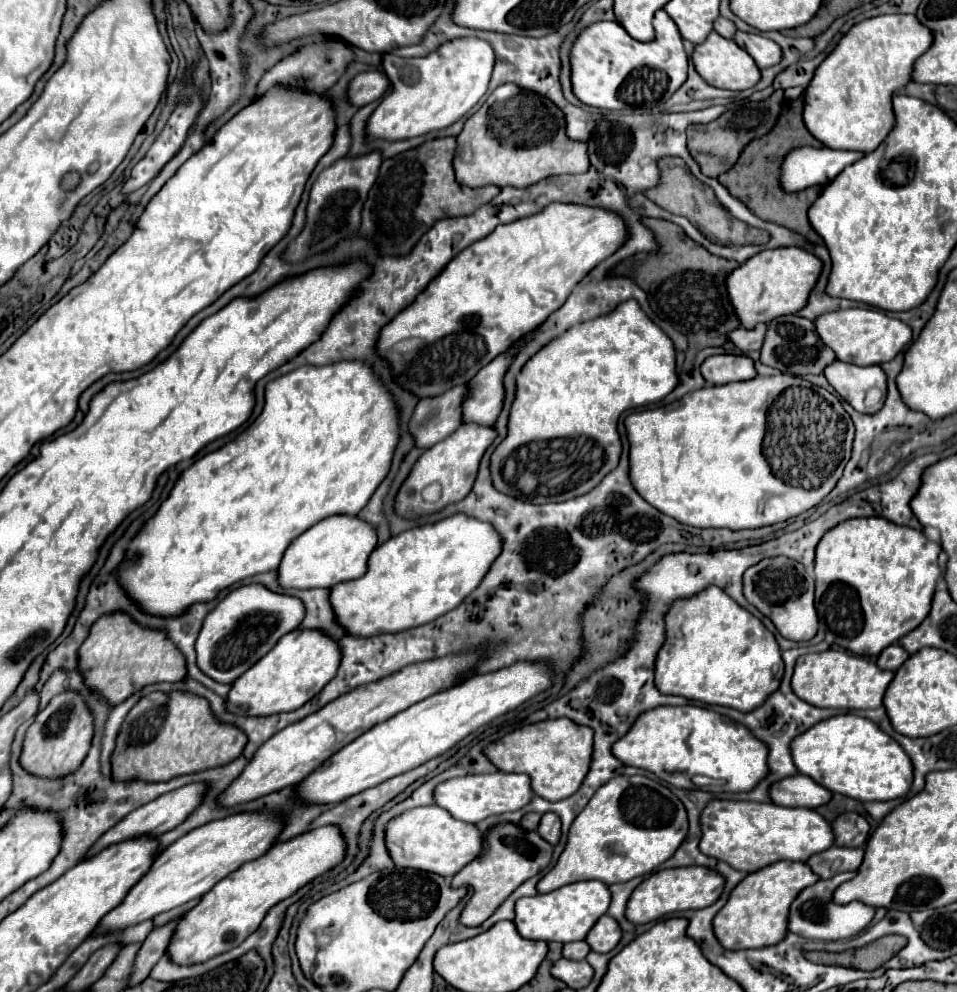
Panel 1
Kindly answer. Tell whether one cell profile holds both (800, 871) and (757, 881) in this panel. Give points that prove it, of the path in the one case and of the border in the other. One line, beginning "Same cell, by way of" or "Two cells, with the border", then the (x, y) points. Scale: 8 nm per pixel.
Same cell, by way of (775, 871)

